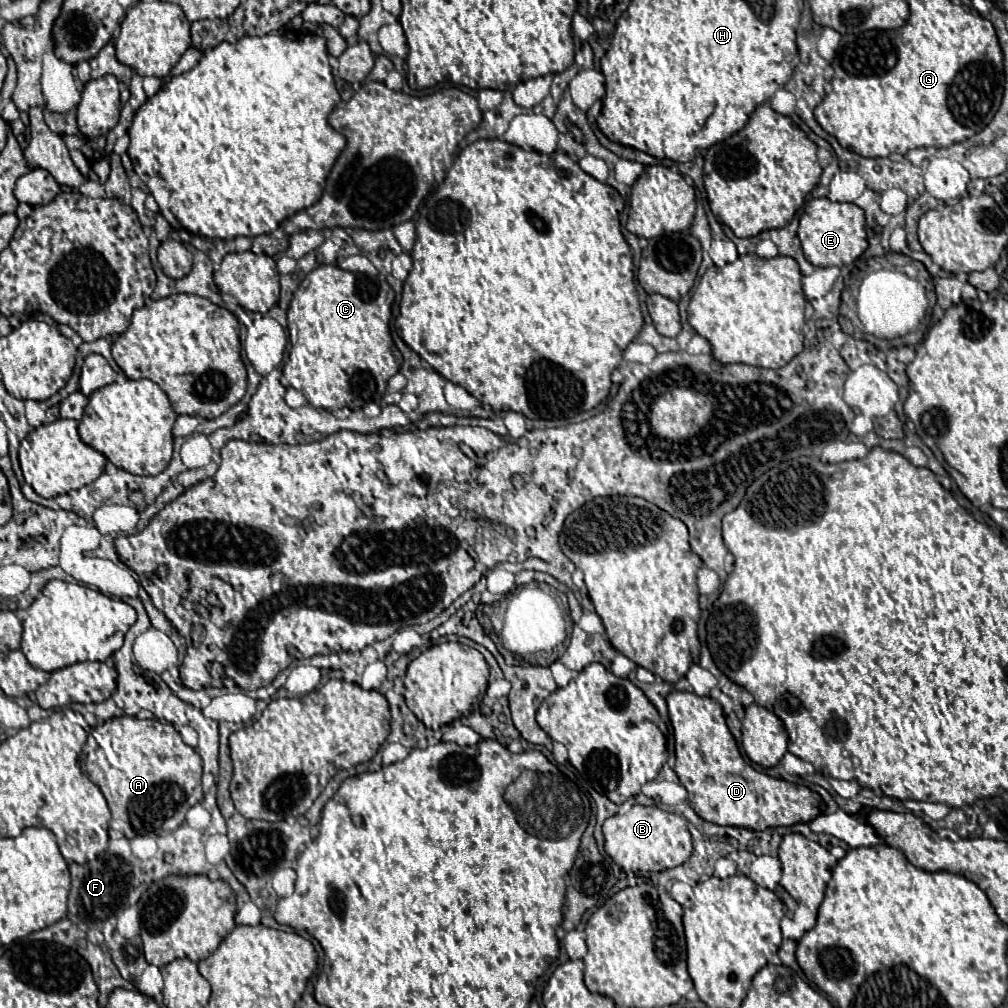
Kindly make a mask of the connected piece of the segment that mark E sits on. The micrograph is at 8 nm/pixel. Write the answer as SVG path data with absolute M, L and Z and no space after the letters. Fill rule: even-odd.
M814 198L806 204L800 216L798 238L804 256L814 266L846 266L852 264L868 248L864 210L848 202L830 202L828 198Z

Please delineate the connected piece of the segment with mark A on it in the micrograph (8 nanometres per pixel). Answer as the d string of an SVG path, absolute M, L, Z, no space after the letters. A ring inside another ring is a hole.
M122 716L92 728L83 746L80 763L108 802L112 812L110 828L122 832L126 838L138 834L162 836L180 826L188 808L202 800L200 754L182 742L182 736L172 724L162 724L156 718L138 720Z

